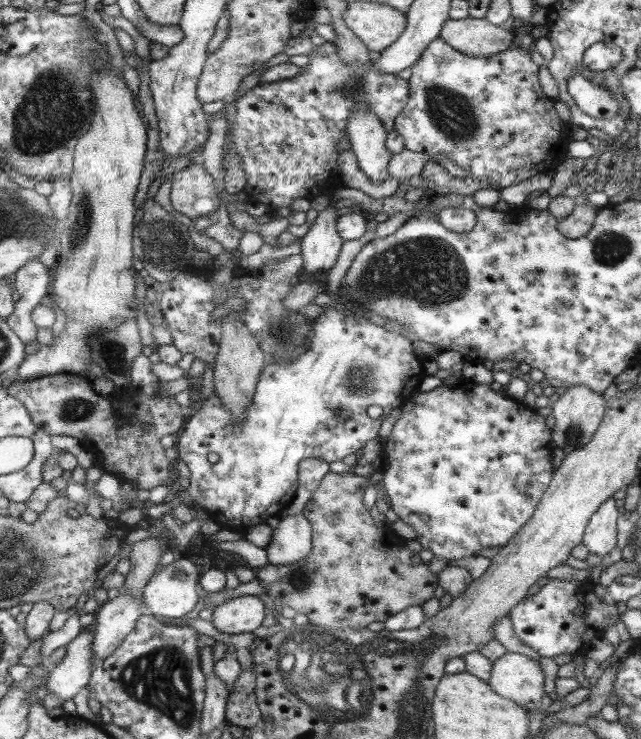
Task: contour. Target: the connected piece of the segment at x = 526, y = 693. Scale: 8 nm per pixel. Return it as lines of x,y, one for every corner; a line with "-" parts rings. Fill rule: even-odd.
506,653
492,662
491,676
486,682
501,698
530,711
540,706
543,680
538,662
517,653

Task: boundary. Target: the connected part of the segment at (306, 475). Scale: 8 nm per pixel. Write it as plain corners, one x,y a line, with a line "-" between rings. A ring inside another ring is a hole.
304,458
299,464
298,483
296,496
291,504
283,510
284,515
300,514
307,504
312,492
319,486
321,479
329,472
328,462
316,458

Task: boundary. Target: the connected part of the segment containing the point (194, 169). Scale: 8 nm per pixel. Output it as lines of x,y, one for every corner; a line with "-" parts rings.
201,162
173,172
169,200
173,210
191,220
207,216
220,207
215,180
204,170

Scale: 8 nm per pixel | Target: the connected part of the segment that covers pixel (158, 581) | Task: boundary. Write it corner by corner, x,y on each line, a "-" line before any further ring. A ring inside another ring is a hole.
176,557
170,564
157,567
142,590
146,612
153,616
181,618
197,602
197,572
189,559

